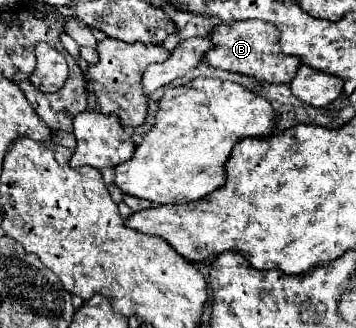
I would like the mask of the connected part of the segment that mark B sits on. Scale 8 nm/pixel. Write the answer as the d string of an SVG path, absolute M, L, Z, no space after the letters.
M261 20L227 22L215 28L209 38L215 46L205 54L205 60L213 68L239 72L271 84L289 84L301 66L299 56L283 54L283 50L279 48L279 30L269 22L261 22Z

